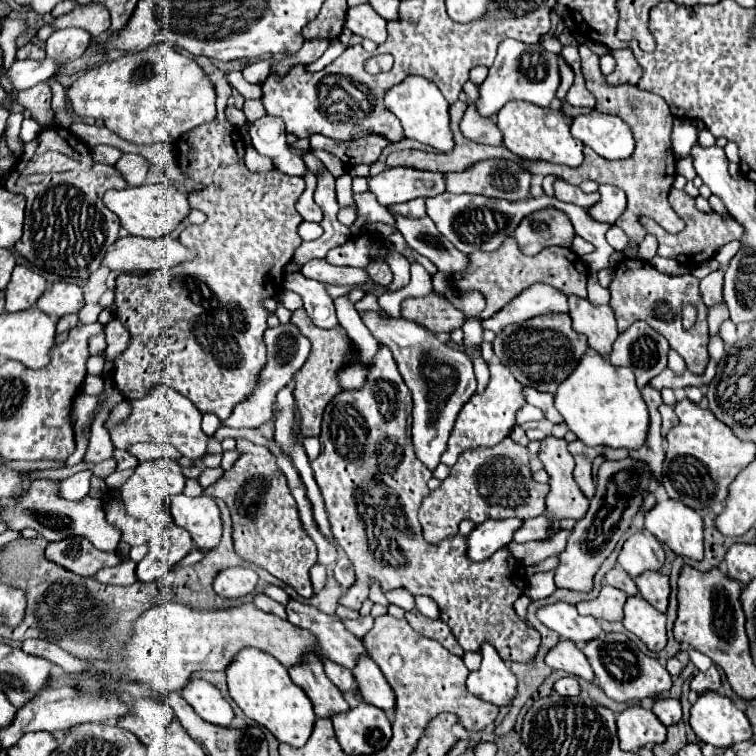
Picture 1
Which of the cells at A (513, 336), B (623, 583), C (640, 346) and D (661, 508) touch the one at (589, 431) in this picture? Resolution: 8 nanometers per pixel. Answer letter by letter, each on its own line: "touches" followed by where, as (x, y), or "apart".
A: touches (572, 371)
B: apart
C: touches (628, 368)
D: apart

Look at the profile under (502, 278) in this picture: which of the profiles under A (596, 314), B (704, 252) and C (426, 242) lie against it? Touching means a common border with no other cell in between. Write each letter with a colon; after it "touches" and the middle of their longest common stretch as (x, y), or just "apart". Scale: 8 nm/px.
A: touches (577, 296)
B: apart
C: touches (465, 268)

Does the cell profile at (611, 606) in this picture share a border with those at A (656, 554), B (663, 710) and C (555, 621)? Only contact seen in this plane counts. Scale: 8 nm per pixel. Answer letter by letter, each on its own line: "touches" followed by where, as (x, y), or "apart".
A: apart
B: apart
C: touches (585, 615)

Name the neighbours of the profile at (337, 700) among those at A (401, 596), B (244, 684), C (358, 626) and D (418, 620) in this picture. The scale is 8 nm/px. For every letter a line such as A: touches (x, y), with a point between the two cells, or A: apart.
A: apart
B: touches (303, 691)
C: apart
D: apart

